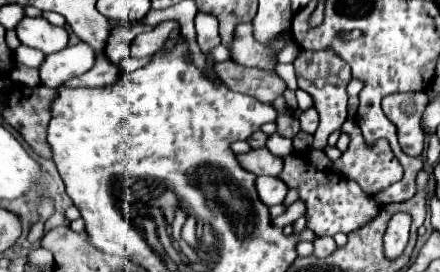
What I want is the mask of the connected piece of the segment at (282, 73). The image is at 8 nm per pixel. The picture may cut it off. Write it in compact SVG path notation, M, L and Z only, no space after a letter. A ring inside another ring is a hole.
M277 63L277 75L287 83L289 89L297 89L297 81L295 81L295 69L293 65L283 65L283 63Z

